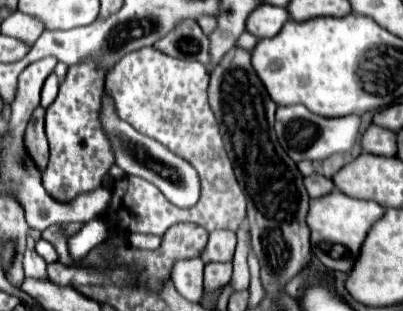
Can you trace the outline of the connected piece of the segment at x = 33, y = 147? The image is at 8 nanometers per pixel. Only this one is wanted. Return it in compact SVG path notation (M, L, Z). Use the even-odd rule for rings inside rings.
M38 107L32 113L32 121L28 123L24 131L24 147L42 173L48 165L48 141L44 135L44 109L42 107Z

